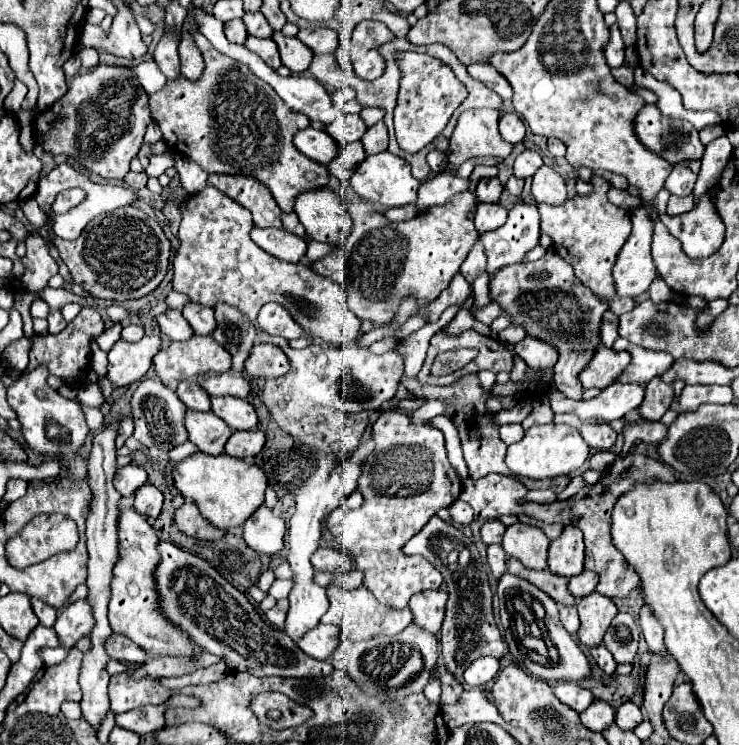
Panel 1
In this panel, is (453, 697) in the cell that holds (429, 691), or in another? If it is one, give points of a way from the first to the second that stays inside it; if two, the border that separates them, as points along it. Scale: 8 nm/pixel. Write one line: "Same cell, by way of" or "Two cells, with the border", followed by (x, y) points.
Two cells, with the border (435, 670), (437, 674), (440, 676), (441, 680), (441, 702), (443, 705)

